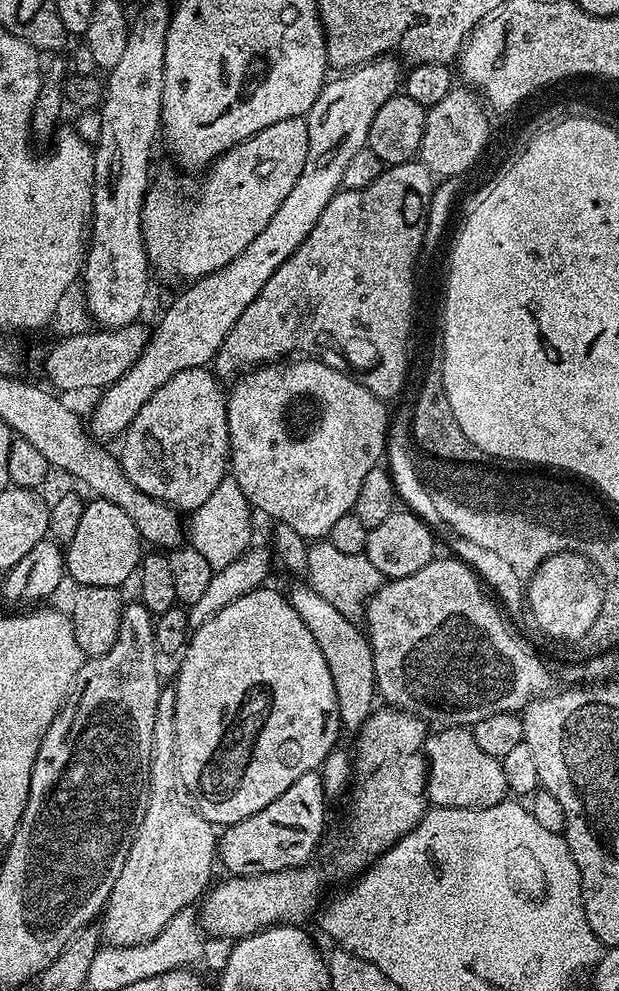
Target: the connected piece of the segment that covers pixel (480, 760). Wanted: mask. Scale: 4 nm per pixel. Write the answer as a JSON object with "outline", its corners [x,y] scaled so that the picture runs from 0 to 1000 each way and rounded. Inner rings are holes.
{"outline":[[[717,733],[700,738],[685,748],[682,762],[690,767],[688,804],[693,812],[706,815],[784,815],[806,811],[822,802],[809,768],[772,754],[761,734]]]}

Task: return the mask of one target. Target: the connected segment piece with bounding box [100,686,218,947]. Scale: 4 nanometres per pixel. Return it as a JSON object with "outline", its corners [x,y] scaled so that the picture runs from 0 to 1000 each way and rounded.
{"outline":[[[263,693],[250,717],[236,824],[229,825],[162,928],[163,943],[183,956],[213,956],[249,948],[279,924],[328,905],[344,887],[352,842],[317,815],[286,775],[283,715],[283,695]]]}

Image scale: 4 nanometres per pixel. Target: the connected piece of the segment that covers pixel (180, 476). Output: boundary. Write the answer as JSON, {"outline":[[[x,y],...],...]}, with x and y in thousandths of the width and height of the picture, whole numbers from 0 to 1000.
{"outline":[[[334,370],[294,373],[275,381],[255,394],[249,394],[244,402],[223,414],[216,426],[202,434],[197,441],[191,463],[204,482],[216,486],[229,498],[242,498],[263,509],[286,515],[313,515],[346,498],[352,486],[359,486],[372,472],[368,455],[368,423],[365,414],[368,406],[363,393],[355,393],[357,384],[347,374]]]}

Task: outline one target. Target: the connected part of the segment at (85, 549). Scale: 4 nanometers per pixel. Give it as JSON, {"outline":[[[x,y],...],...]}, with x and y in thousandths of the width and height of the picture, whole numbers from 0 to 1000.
{"outline":[[[160,503],[141,506],[132,515],[132,523],[126,527],[126,535],[120,535],[120,543],[107,551],[107,577],[111,582],[123,584],[124,590],[178,591],[194,593],[207,584],[215,584],[216,578],[226,572],[229,564],[229,546],[216,527],[210,527],[204,515],[184,511],[184,507],[171,507]]]}

